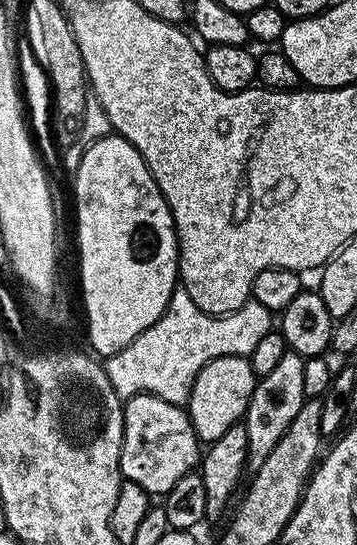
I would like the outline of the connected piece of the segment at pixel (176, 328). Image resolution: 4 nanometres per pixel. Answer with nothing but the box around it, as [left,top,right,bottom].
[103,286,274,406]

